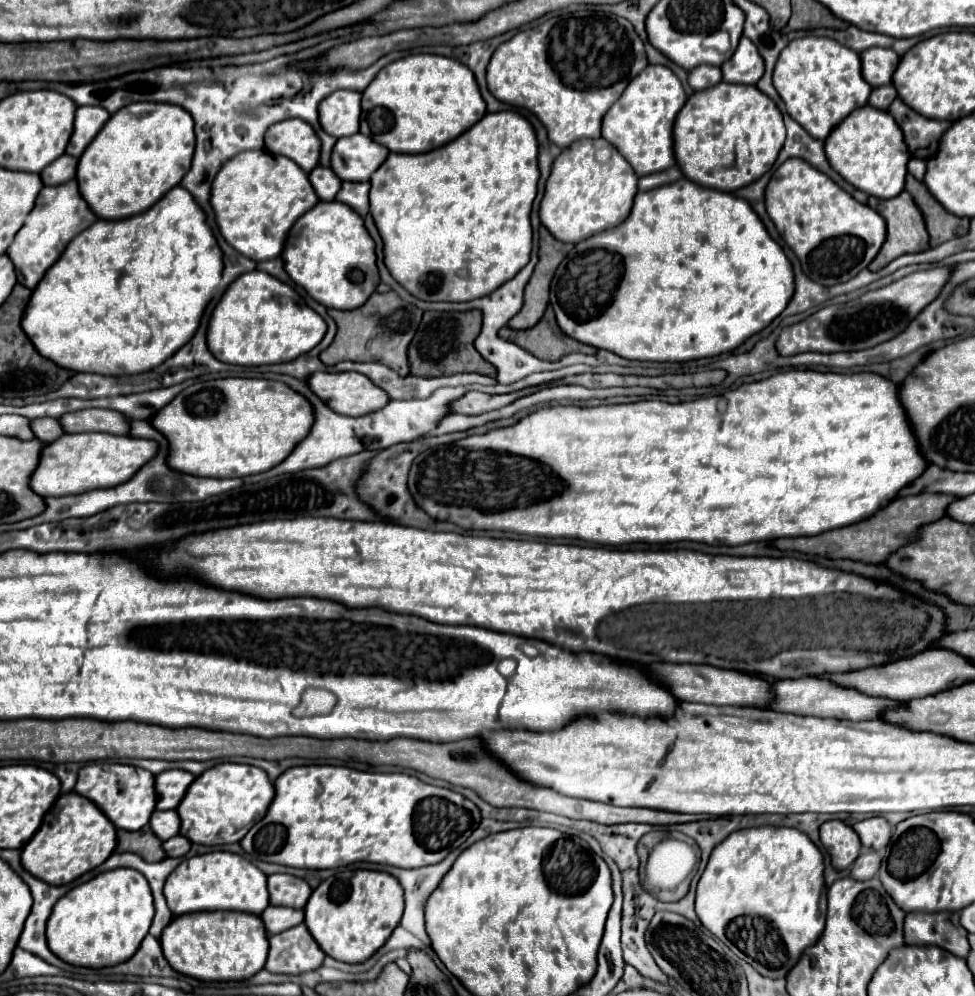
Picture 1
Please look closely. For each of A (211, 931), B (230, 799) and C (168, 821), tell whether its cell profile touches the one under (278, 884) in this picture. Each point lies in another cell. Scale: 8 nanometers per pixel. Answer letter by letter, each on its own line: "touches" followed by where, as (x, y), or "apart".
A: apart
B: apart
C: apart

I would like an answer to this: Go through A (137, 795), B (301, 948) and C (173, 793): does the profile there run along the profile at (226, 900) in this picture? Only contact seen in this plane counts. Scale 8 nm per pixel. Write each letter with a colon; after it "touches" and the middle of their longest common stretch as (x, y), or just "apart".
A: apart
B: apart
C: apart

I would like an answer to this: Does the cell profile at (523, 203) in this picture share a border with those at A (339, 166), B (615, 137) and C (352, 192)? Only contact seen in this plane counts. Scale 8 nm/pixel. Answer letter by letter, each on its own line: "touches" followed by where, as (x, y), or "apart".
A: touches (379, 166)
B: apart
C: touches (368, 196)

